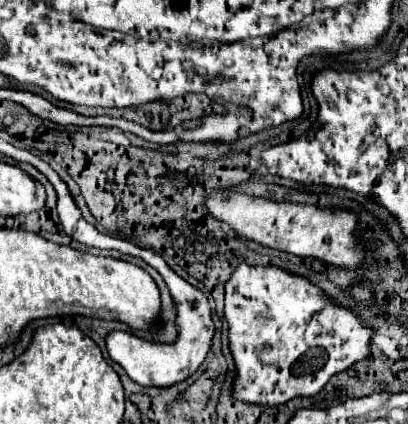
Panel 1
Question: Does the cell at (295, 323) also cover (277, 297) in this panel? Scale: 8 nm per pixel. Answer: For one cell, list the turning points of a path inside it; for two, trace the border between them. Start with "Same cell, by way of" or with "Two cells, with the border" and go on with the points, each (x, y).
Same cell, by way of (291, 308)

